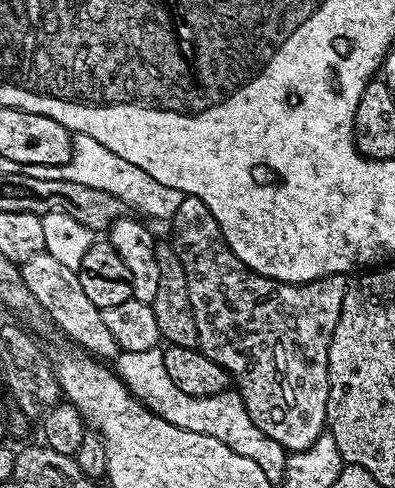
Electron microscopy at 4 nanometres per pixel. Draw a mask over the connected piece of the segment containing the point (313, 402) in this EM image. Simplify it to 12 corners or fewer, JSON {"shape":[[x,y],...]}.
{"shape":[[195,195],[169,221],[198,350],[287,453],[327,425],[347,275],[282,283]]}

